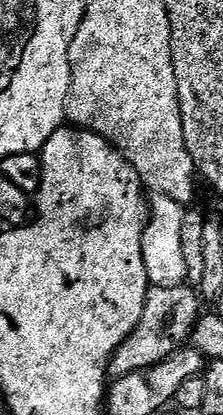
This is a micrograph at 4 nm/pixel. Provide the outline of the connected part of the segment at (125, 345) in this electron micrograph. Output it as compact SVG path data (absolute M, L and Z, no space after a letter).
M191 285L152 286L142 308L142 320L138 320L134 332L130 332L130 336L126 336L126 340L122 340L122 344L112 354L112 363L108 365L109 375L118 379L140 369L150 369L183 349L192 337L197 320L202 316L200 302L201 295Z

